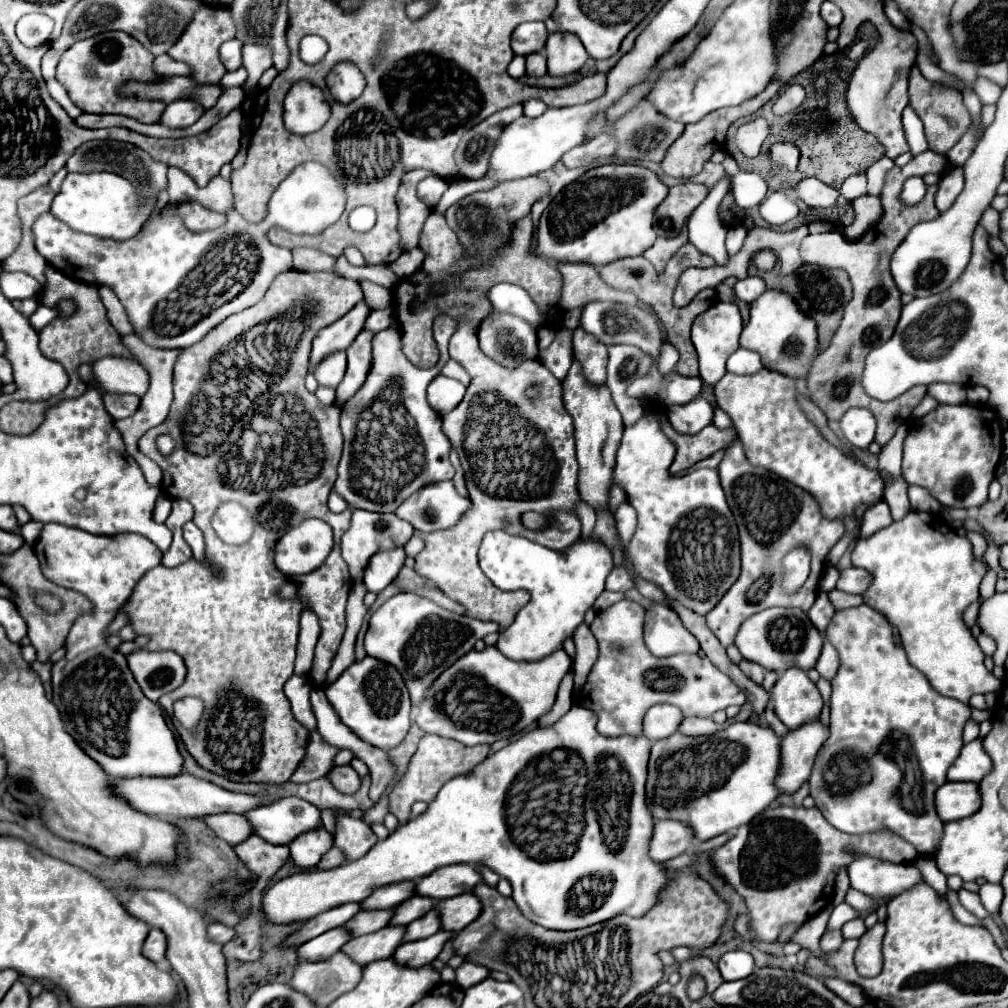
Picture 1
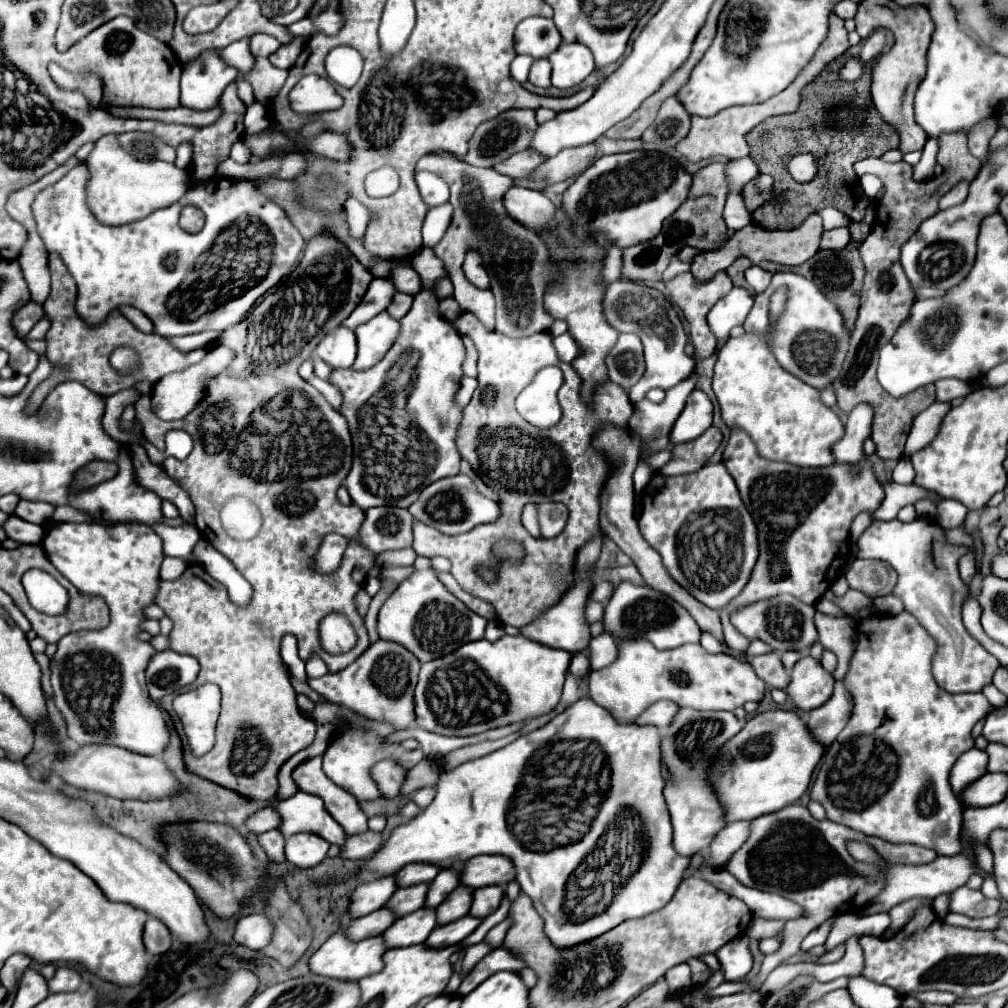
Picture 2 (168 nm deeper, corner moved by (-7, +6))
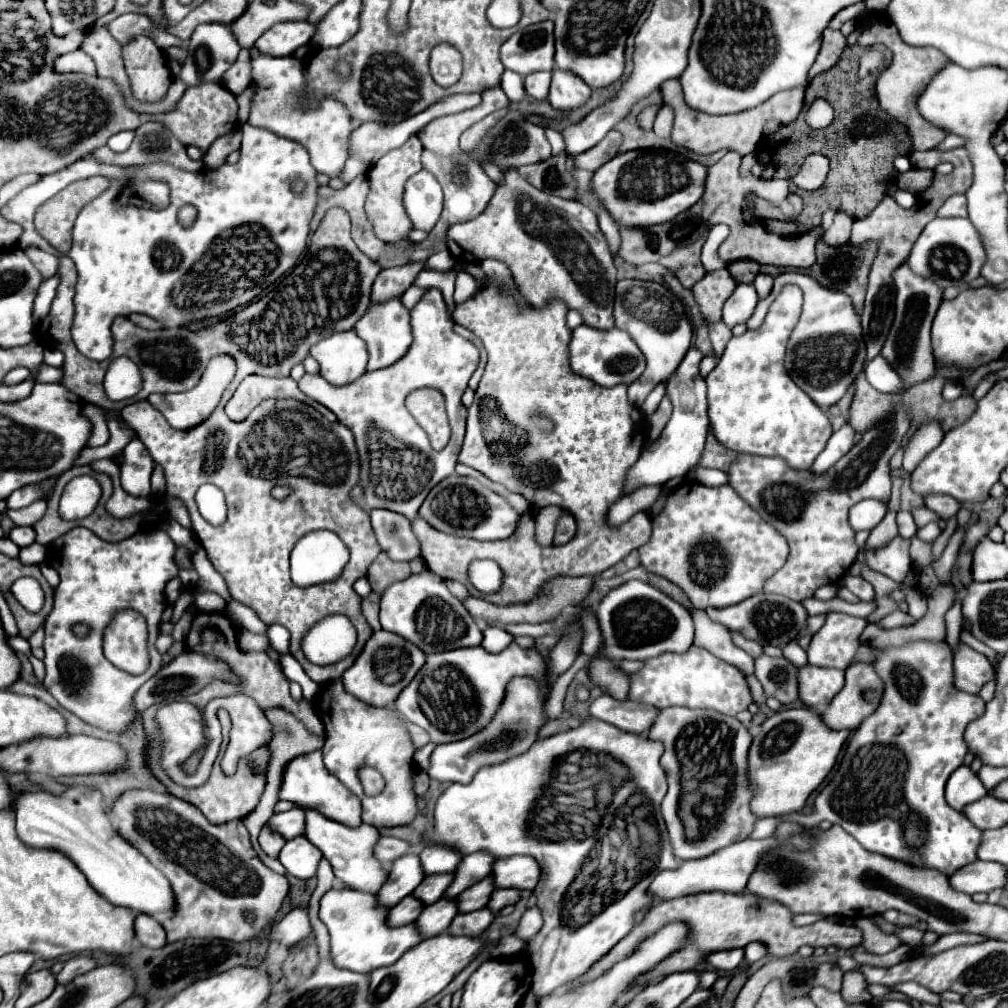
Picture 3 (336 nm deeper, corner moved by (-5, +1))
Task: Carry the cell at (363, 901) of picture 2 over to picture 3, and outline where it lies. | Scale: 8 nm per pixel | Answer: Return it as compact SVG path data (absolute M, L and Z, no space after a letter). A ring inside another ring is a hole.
M404 855L400 859L396 859L396 863L392 865L386 883L380 887L380 891L376 893L376 899L380 899L380 903L384 903L384 907L394 907L400 899L404 899L406 895L410 895L420 881L424 879L418 855Z

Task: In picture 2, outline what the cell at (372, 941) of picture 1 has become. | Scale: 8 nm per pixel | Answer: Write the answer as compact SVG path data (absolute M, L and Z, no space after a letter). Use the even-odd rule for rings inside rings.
M420 908L412 914L402 916L386 934L386 946L398 948L398 946L410 946L410 944L422 944L430 936L430 932L438 926L436 922L436 908Z

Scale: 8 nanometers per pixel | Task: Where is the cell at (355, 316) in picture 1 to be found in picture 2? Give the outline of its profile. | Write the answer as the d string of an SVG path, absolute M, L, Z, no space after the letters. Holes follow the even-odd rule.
M374 278L366 296L356 306L356 310L350 314L350 318L344 322L344 326L354 330L362 322L372 320L376 314L386 310L386 306L392 302L394 294L396 294L396 288L394 288L394 282L390 278Z

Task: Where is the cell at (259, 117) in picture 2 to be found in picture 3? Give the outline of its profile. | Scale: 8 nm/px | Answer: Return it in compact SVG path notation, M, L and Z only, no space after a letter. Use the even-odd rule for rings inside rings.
M250 123L242 125L240 161L236 165L222 165L214 171L186 173L168 163L152 163L136 167L134 173L128 167L102 165L92 157L84 157L62 171L44 175L40 183L26 187L2 209L2 215L8 221L14 221L24 229L18 247L26 249L28 245L36 245L52 253L52 245L34 229L34 211L44 203L44 199L54 197L62 187L94 175L110 179L110 187L98 199L86 203L78 213L72 249L68 253L78 269L72 339L76 333L74 343L88 359L104 361L112 355L110 325L114 317L144 313L162 321L164 329L190 327L204 319L220 317L256 299L268 285L292 269L306 249L308 223L316 207L318 189L316 171L310 165L308 151L292 139L280 137L262 127L252 127ZM134 177L164 179L170 189L174 189L170 207L162 211L118 207L114 203L116 197ZM296 179L306 183L302 193L292 191ZM184 203L190 203L200 211L200 219L188 229L182 229L176 221L176 213ZM180 295L202 295L202 301L184 301Z

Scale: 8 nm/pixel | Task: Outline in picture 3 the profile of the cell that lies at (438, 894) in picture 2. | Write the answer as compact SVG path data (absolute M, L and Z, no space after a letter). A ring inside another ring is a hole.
M484 851L466 855L460 861L460 867L456 867L456 871L454 871L456 879L454 879L452 887L448 887L448 891L444 891L444 897L446 899L456 899L464 889L468 889L470 885L488 877L490 871L492 871L492 863L494 863L494 859Z

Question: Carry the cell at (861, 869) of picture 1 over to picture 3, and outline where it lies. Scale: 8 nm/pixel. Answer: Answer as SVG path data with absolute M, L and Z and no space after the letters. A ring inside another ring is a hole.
M976 859L976 863L970 863L968 867L962 867L952 877L948 877L954 891L960 893L990 893L996 887L1006 885L1006 869L1000 863L988 863Z

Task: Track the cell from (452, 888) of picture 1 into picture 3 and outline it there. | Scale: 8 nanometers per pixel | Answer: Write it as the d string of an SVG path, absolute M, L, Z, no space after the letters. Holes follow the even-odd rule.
M508 857L494 863L492 875L498 889L534 889L540 879L540 867L530 857Z

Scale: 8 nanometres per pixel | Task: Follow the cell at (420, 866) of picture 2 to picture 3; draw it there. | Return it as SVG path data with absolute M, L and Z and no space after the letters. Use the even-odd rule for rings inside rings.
M426 845L420 853L420 863L424 865L424 875L438 875L438 873L448 873L454 871L456 865L460 863L460 855L448 847L440 845Z

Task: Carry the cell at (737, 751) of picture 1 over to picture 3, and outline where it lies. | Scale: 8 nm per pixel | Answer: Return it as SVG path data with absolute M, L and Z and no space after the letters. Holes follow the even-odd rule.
M782 709L776 711L772 717L768 717L760 725L760 733L754 735L752 745L748 749L748 783L752 793L752 813L756 817L780 817L794 811L800 811L808 799L808 795L824 781L824 777L830 773L830 769L836 763L836 757L840 753L840 747L844 745L850 731L832 731L828 729L820 715L816 715L812 709Z

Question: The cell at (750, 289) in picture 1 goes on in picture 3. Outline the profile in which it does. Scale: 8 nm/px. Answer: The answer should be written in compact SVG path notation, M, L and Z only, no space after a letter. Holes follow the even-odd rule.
M758 273L756 275L756 279L754 279L754 287L756 287L756 293L758 293L758 297L760 299L764 299L768 293L770 293L770 289L772 289L772 277L770 275L762 275L762 273Z

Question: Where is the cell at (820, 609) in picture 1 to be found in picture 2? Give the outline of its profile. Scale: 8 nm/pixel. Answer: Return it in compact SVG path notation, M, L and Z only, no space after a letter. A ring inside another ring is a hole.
M816 612L814 622L820 644L838 656L838 668L834 676L836 680L842 680L848 672L850 658L856 650L856 622L850 616L832 618L822 612Z

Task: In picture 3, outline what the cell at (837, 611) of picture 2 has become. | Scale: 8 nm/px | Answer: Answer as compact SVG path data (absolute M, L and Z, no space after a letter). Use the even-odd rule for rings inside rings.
M826 613L824 627L812 637L808 647L808 663L818 667L846 669L862 645L860 635L868 625L866 619L846 613Z

